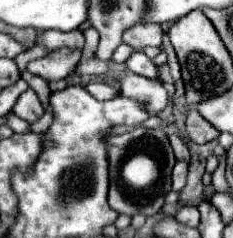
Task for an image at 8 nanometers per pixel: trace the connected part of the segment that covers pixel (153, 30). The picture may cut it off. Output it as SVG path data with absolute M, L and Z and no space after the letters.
M136 24L124 32L124 42L136 50L142 46L160 46L162 36L164 32L158 24Z

